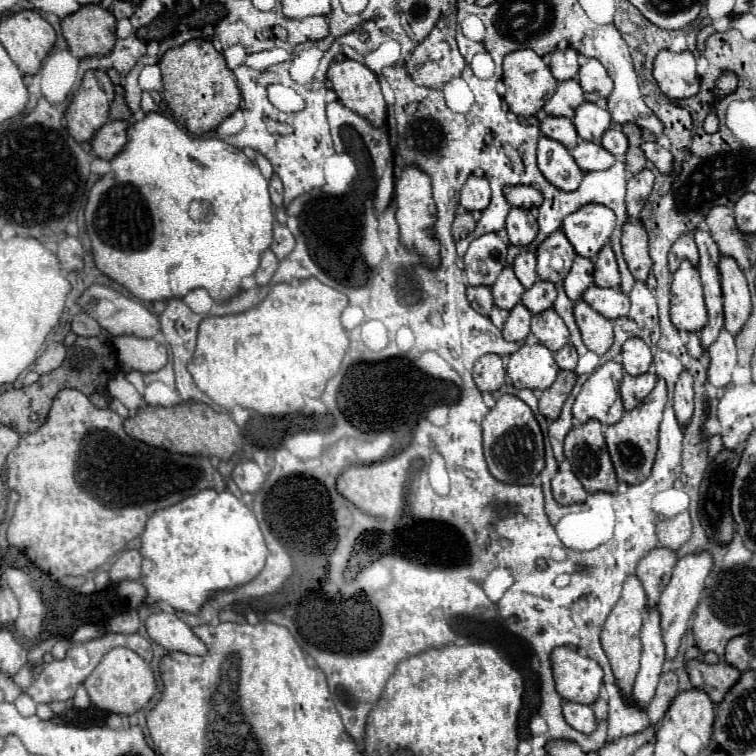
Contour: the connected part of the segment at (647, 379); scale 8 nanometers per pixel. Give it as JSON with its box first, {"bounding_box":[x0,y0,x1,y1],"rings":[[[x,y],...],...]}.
{"bounding_box":[621,372,657,410],"rings":[[[651,372],[639,374],[639,376],[629,376],[625,374],[621,380],[621,398],[625,404],[625,410],[635,408],[655,386],[657,376]]]}

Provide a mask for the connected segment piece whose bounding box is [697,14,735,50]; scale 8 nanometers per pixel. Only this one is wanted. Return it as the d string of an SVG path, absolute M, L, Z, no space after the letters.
M727 14L727 16L723 16L723 18L719 18L719 20L713 20L713 24L705 26L705 28L699 32L699 38L697 38L699 50L703 50L703 46L705 46L705 36L709 36L709 32L725 32L725 30L731 28L733 20L735 20L735 18L733 18L731 14Z

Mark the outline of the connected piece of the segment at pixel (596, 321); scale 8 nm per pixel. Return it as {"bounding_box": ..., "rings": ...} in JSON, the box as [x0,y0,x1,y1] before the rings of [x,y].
{"bounding_box":[575,300,613,356],"rings":[[[585,300],[575,302],[575,322],[583,334],[583,342],[599,356],[613,344],[613,322],[595,312]]]}

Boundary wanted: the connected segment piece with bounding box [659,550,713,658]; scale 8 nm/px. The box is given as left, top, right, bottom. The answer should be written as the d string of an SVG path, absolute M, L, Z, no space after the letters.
M699 550L699 552L691 552L685 554L683 558L679 558L679 562L673 568L673 576L669 580L669 584L665 586L665 590L661 592L661 600L659 600L659 612L661 612L661 630L665 636L665 646L667 646L667 658L675 658L677 650L679 650L679 642L681 636L685 634L687 626L689 626L689 618L699 602L701 590L705 588L705 578L711 574L713 570L713 556L709 550Z

